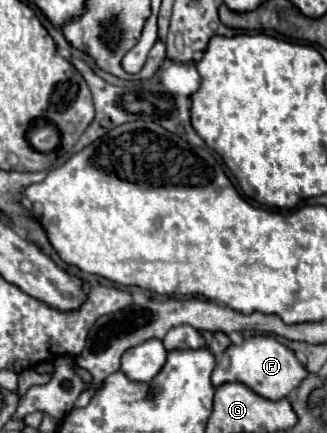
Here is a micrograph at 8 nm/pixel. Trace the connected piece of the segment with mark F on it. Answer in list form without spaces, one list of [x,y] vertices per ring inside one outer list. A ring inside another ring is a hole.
[[[251,336],[243,340],[243,344],[239,346],[231,344],[219,356],[213,376],[211,376],[211,384],[217,388],[225,382],[241,382],[263,398],[281,400],[289,396],[301,384],[305,376],[307,376],[305,366],[301,366],[295,354],[289,348],[285,348],[281,342],[277,342],[273,336]]]

